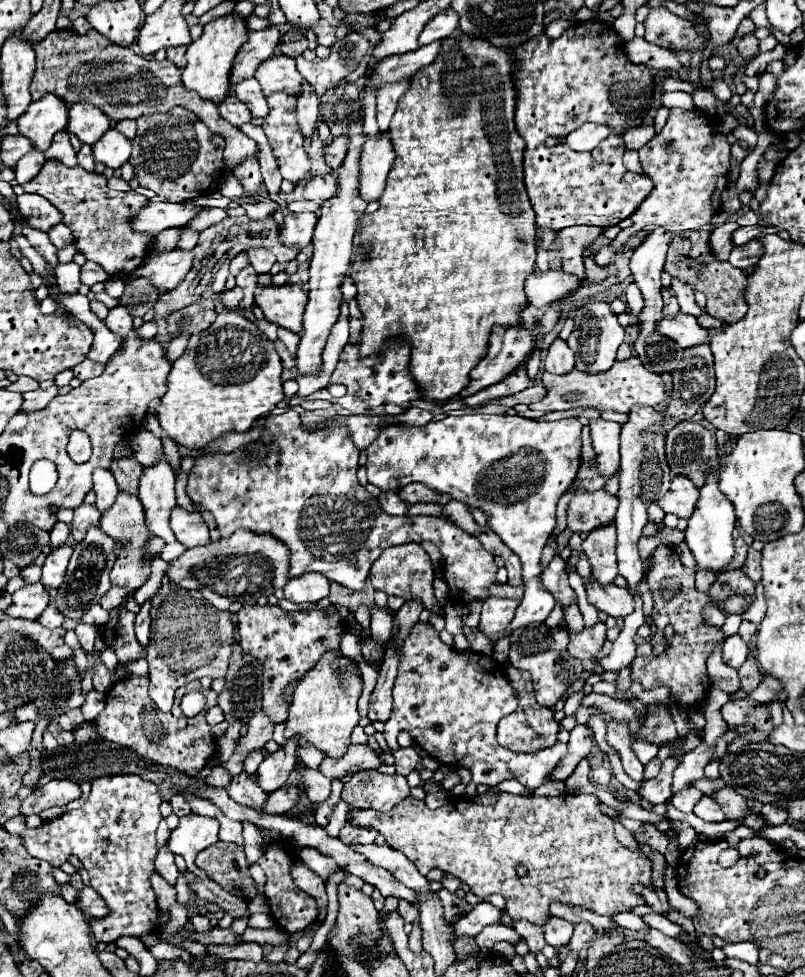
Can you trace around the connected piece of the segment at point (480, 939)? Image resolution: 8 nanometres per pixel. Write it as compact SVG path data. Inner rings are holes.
M495 923L495 925L485 927L485 929L475 937L475 943L477 943L477 947L479 947L483 953L489 953L489 951L493 949L493 945L499 943L499 941L517 943L517 941L519 941L519 935L513 931L513 927Z

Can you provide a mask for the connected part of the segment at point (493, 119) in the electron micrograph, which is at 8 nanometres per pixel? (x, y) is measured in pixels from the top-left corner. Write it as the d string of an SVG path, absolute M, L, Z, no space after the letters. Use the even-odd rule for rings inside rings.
M459 33L455 37L443 39L441 41L441 51L437 59L427 65L425 69L419 69L411 81L409 89L399 101L397 113L389 125L389 139L395 149L395 163L389 171L387 177L387 187L385 193L379 199L379 209L375 213L365 213L361 219L361 245L359 253L353 255L351 271L349 277L357 285L357 301L359 309L363 313L363 331L361 331L361 355L375 353L385 345L389 335L393 335L399 341L409 341L411 343L411 373L415 381L419 383L421 391L427 395L425 403L415 403L421 409L435 409L439 407L441 401L447 401L455 395L459 395L467 383L469 383L469 371L477 361L485 355L487 341L491 335L491 327L501 323L501 325L517 325L519 323L519 313L525 309L525 291L523 283L525 279L535 271L535 213L529 203L525 185L523 185L523 151L525 151L525 141L515 129L515 107L517 107L517 93L515 93L515 83L513 83L513 69L515 67L515 55L511 49L499 49L491 45L489 41L483 41L473 35ZM435 393L441 393L441 401L435 399Z

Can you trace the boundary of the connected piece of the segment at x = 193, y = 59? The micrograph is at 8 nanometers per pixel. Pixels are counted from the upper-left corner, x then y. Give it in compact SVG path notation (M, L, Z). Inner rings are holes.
M229 13L209 21L203 29L203 35L197 41L193 41L187 49L187 67L183 69L185 87L191 91L197 91L205 99L211 99L213 103L223 101L223 97L229 91L229 73L231 73L233 59L239 47L247 39L249 39L249 29L247 29L245 17Z

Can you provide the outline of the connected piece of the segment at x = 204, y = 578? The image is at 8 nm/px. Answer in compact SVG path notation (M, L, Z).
M239 529L229 539L211 541L203 547L187 549L179 559L171 561L167 575L173 587L197 589L217 609L229 609L233 603L247 599L259 599L261 595L273 595L275 589L283 589L289 581L289 549L275 537L257 535Z

